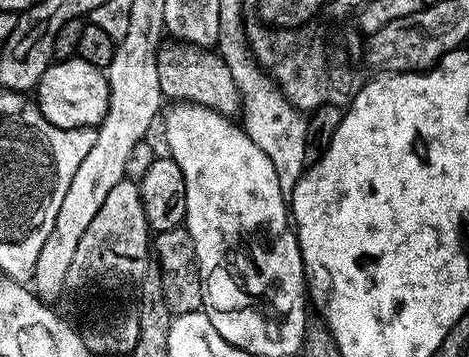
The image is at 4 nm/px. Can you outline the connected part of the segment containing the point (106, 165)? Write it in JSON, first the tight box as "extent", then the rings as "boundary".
{"extent":[29,55,162,304],"boundary":[[[123,55],[123,59],[112,57],[109,66],[109,82],[112,93],[107,115],[95,131],[93,149],[89,149],[89,157],[81,161],[73,181],[69,185],[69,193],[65,193],[65,201],[61,201],[61,213],[57,213],[57,221],[45,241],[41,245],[40,256],[32,270],[29,280],[34,295],[43,304],[54,304],[59,294],[64,294],[65,277],[76,252],[77,243],[89,223],[101,209],[109,189],[128,174],[127,158],[135,151],[135,146],[147,135],[151,122],[156,122],[160,114],[162,93],[158,87],[157,63],[151,59],[131,59],[131,55]]]}

